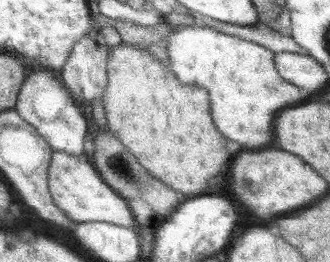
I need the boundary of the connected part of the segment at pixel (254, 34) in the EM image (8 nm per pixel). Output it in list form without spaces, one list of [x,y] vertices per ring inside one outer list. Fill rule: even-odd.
[[[206,16],[199,18],[201,24],[209,26],[219,32],[233,35],[247,41],[252,41],[273,53],[293,52],[302,55],[309,55],[304,47],[301,47],[289,33],[278,32],[264,23],[259,25],[235,25],[233,23],[220,22]]]

